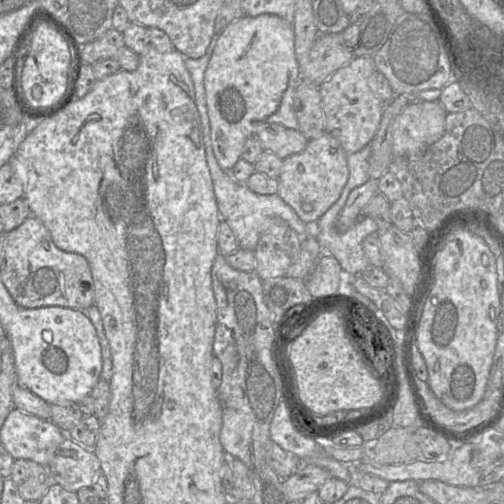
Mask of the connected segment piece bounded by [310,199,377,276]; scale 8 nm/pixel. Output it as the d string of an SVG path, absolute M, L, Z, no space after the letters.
M338 199L317 222L310 223L316 223L317 226L320 227L320 233L318 234L317 239L324 254L330 254L336 258L343 271L355 276L360 276L361 273L370 266L367 257L364 254L362 243L367 236L377 232L377 224L372 218L362 215L361 212L347 231L344 233L337 232L335 228L335 220L344 207L346 200L347 199Z

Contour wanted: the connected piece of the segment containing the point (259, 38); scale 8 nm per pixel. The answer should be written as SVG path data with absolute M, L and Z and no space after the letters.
M271 14L244 16L227 25L218 35L205 70L204 89L210 126L210 142L218 165L230 171L241 159L245 141L271 124L298 130L293 110L294 91L302 80L295 54L295 36L291 22Z

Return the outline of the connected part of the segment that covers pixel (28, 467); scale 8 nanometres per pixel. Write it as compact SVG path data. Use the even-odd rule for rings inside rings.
M26 459L14 460L9 479L26 501L39 502L49 488L56 484L48 467Z

